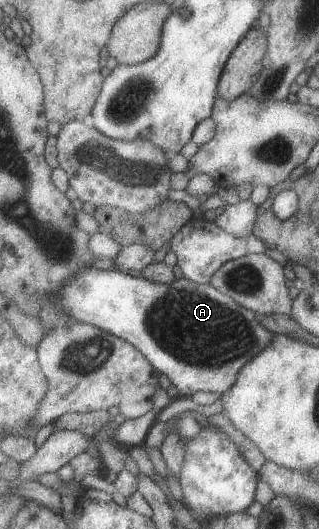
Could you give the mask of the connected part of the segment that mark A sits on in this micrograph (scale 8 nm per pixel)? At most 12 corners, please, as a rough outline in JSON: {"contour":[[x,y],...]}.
{"contour":[[88,266],[72,318],[181,397],[224,395],[274,334],[214,284]]}

